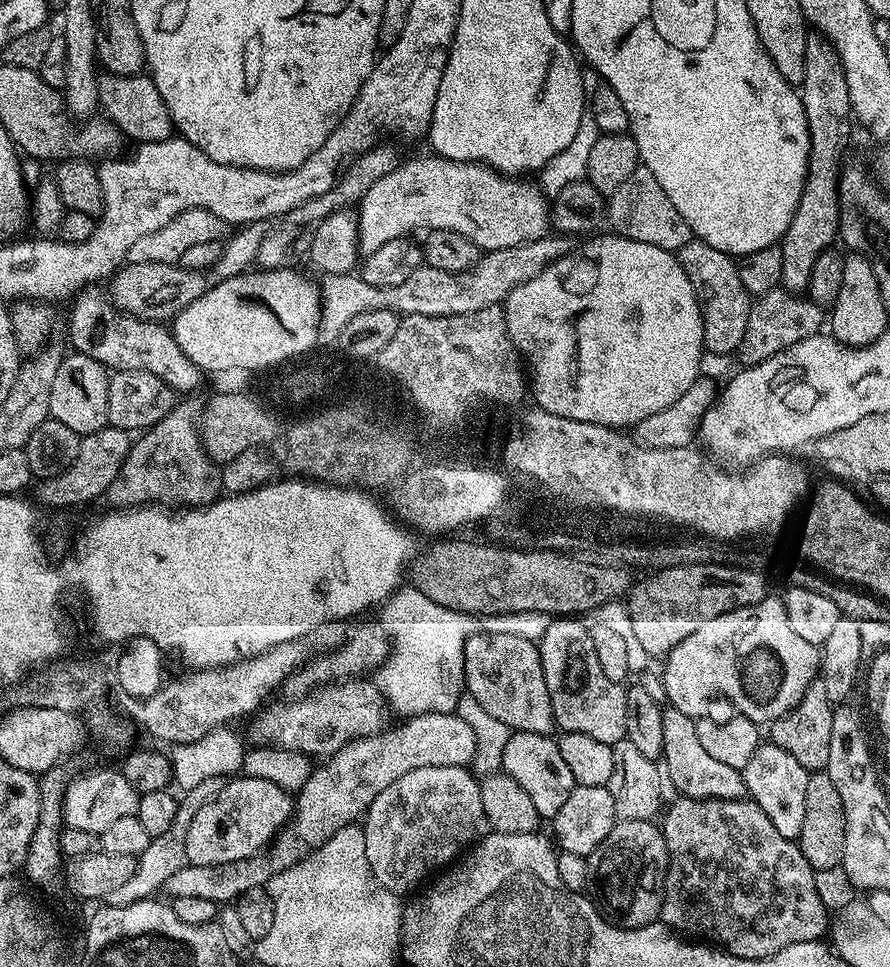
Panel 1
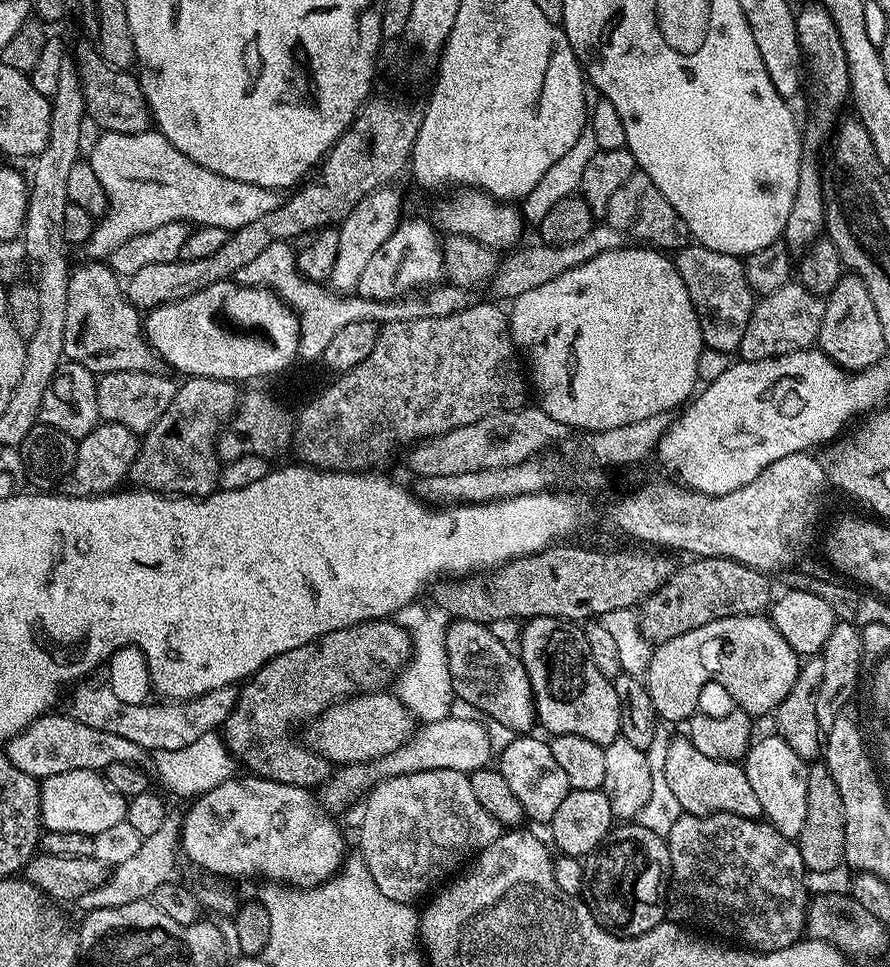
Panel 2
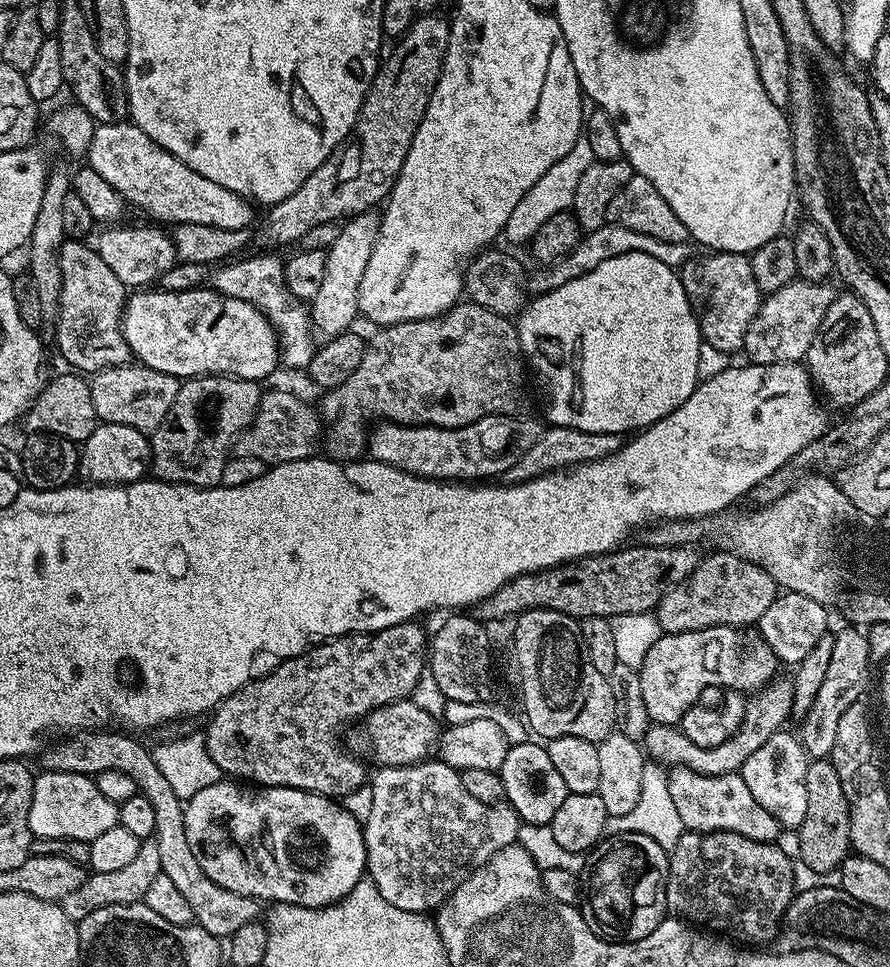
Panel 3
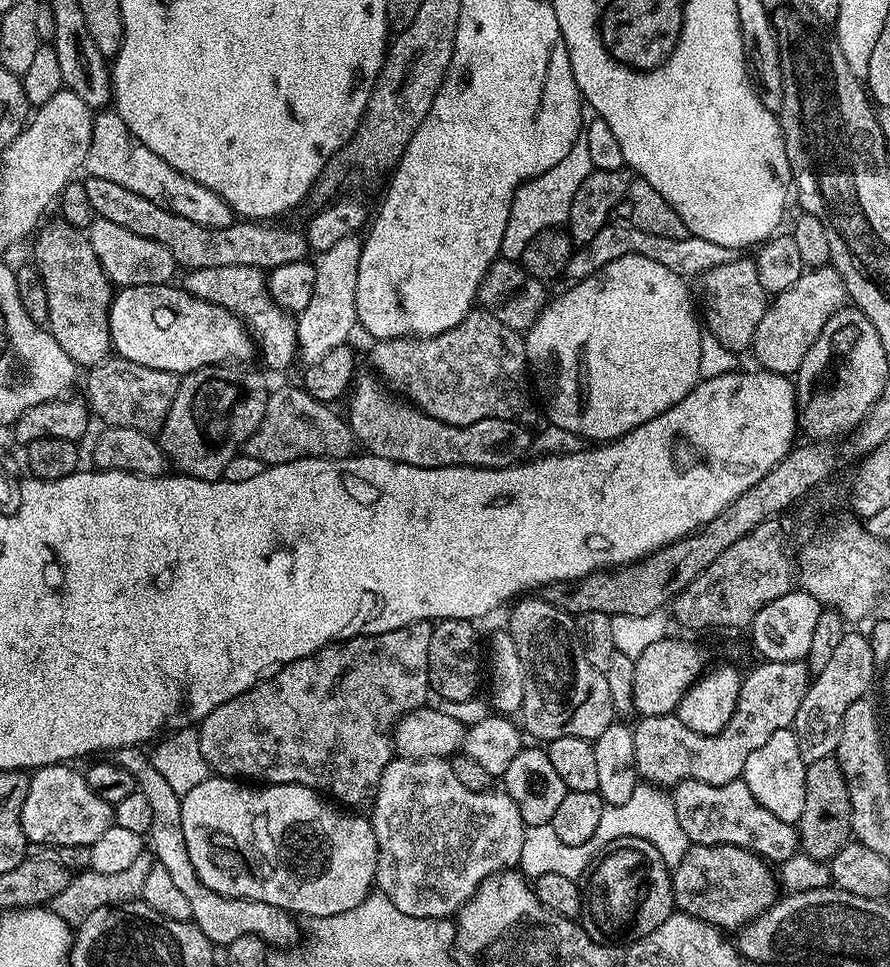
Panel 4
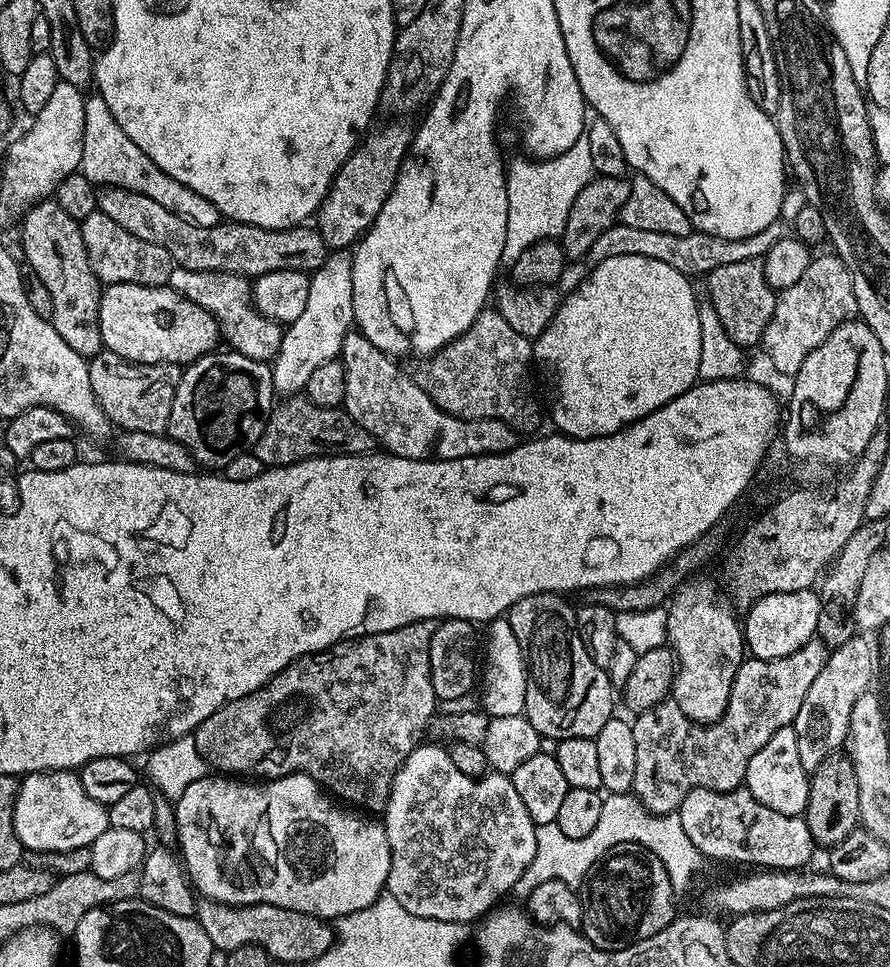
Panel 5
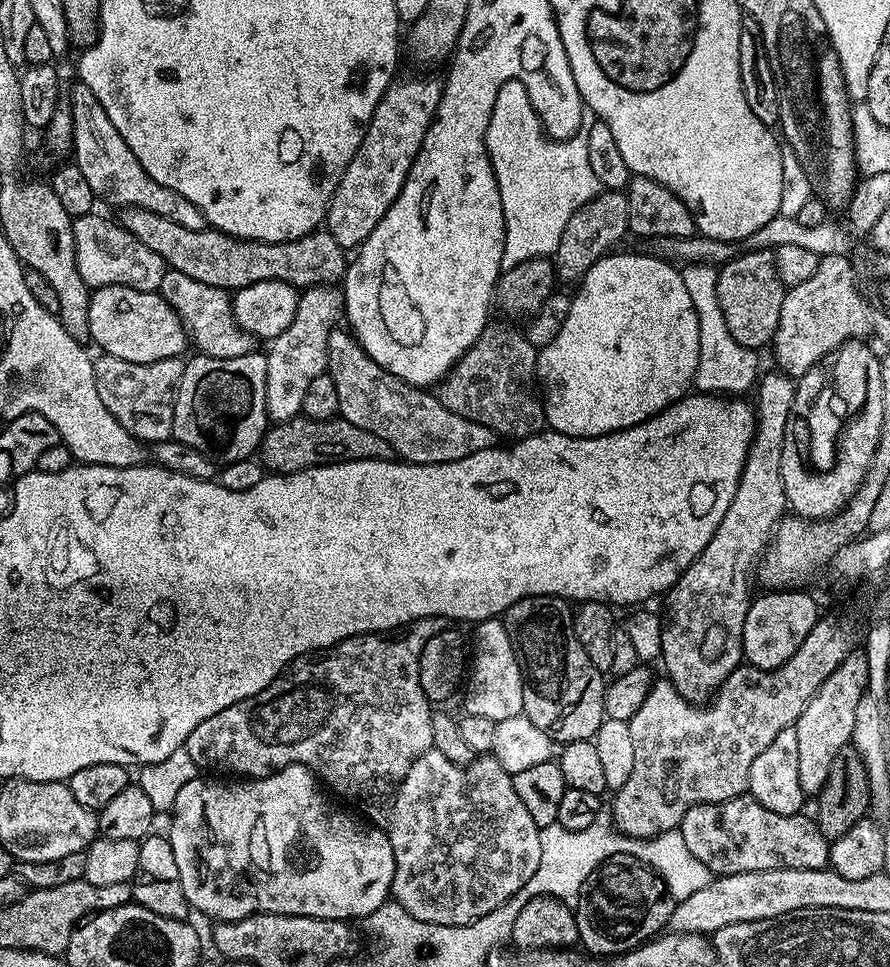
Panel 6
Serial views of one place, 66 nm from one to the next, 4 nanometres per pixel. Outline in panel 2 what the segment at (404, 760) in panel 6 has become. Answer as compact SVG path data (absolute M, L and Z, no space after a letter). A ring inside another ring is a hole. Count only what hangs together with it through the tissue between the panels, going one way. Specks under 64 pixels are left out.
M392 618L387 620L367 620L366 622L355 624L349 628L339 628L333 632L326 633L326 635L320 637L318 640L313 640L310 644L303 644L294 650L283 652L280 656L273 656L270 663L258 669L247 683L239 689L236 697L236 705L232 707L232 711L228 713L228 717L224 719L222 725L222 739L235 759L239 761L241 765L244 763L245 766L248 767L245 769L247 769L249 773L255 774L266 780L277 780L283 784L296 784L300 788L307 788L309 790L315 789L315 784L320 786L327 781L330 775L329 761L325 760L323 756L318 755L317 752L313 752L307 744L301 742L297 737L296 741L295 738L292 737L292 731L294 731L299 724L301 724L301 726L307 725L309 722L315 720L317 716L321 716L331 704L346 700L349 696L361 696L363 692L378 692L387 689L389 685L399 677L400 673L403 672L411 656L412 639L410 638L410 634L401 624L396 623L395 619Z

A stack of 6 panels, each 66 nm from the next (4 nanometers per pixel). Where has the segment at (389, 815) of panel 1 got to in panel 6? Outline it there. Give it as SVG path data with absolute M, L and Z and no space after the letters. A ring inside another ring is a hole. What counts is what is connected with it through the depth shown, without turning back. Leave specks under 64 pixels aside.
M435 750L424 752L410 766L410 774L396 789L390 813L390 839L396 873L391 895L414 918L442 926L462 926L498 910L533 877L541 861L540 827L522 806L514 790L513 773L507 772L491 754L472 764L455 765Z

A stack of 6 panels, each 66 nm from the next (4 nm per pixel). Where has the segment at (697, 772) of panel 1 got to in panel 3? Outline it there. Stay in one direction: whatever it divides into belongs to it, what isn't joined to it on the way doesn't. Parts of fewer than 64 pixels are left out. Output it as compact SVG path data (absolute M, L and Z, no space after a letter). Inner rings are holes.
M676 766L667 775L671 799L687 831L733 832L767 844L781 839L782 829L774 814L758 806L754 794L750 794L739 772L725 776L703 776L689 768Z

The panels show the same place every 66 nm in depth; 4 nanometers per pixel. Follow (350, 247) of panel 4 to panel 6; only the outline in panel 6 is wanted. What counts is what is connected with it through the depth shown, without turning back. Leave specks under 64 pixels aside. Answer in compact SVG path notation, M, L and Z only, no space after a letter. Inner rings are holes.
M317 286L300 292L294 322L290 322L290 326L275 336L266 348L266 410L269 421L292 420L301 415L300 407L310 382L325 375L328 367L328 339L339 321L336 319L341 319L341 316L342 296L335 287Z

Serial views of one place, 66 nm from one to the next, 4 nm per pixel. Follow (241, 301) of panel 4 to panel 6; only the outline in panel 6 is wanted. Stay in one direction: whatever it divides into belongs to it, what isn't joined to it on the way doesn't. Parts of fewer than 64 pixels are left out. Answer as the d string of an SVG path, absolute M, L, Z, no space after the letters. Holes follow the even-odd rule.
M165 271L162 278L160 297L180 315L185 328L194 337L201 353L214 358L238 358L242 354L253 351L254 338L243 332L232 317L231 299L220 300L221 293L215 288L208 288L206 282L198 282L181 272Z

